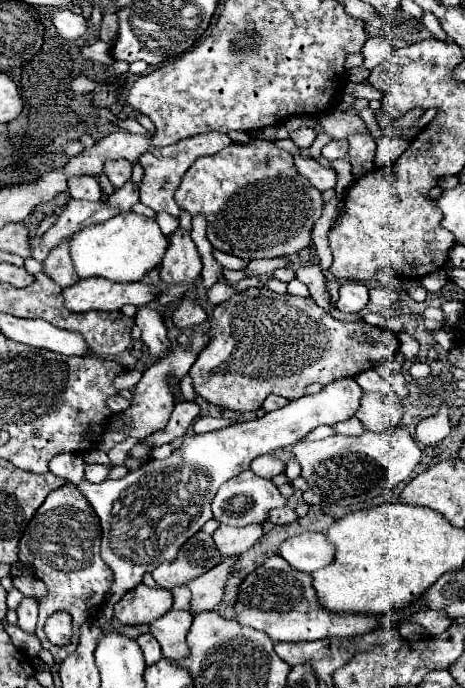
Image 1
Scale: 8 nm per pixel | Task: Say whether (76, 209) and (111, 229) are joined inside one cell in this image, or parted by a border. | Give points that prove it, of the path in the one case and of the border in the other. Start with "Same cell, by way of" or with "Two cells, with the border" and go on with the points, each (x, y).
Two cells, with the border (71, 237), (88, 226), (106, 222), (106, 220), (110, 220), (110, 218), (121, 213)

